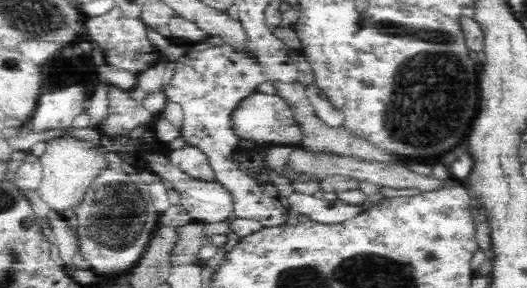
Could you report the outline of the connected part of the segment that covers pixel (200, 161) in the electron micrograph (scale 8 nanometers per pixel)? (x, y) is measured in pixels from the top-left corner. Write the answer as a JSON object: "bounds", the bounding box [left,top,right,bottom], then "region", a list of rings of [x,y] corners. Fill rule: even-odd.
{"bounds":[168,143,219,183],"region":[[[186,143],[183,151],[168,154],[170,162],[186,172],[193,180],[219,183],[218,173],[213,169],[209,155],[201,147]]]}

